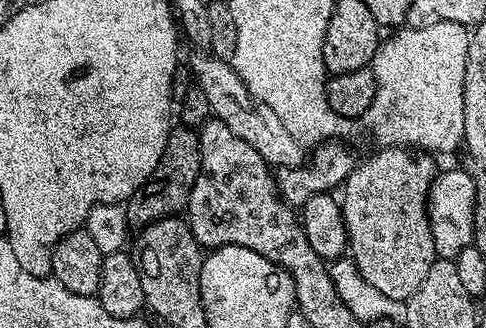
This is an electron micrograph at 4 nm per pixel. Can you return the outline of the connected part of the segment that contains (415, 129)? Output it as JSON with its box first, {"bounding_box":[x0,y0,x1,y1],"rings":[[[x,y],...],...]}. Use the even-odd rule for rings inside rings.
{"bounding_box":[360,22,470,147],"rings":[[[438,22],[426,27],[402,28],[379,45],[372,69],[376,80],[376,96],[360,122],[370,129],[379,147],[446,146],[450,138],[458,138],[464,120],[464,68],[468,56],[470,34],[460,23]]]}

